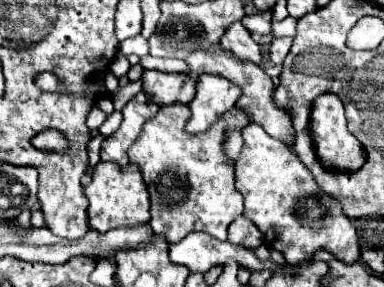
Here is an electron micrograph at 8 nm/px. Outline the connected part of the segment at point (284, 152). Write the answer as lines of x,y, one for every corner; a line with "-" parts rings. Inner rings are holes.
257,124
243,128
243,140
245,148
235,162
235,188
245,198
245,218
249,218
263,232
265,244
279,250
291,264
307,260
307,254
317,248
333,250
343,262
357,262
361,256
361,246
353,222
341,214
339,206
335,206
335,202
331,202
331,198
315,186
311,172
299,162
299,158
295,158
293,150
281,140
269,136
-
309,200
313,204
319,202
323,208
319,220
305,222
305,204

